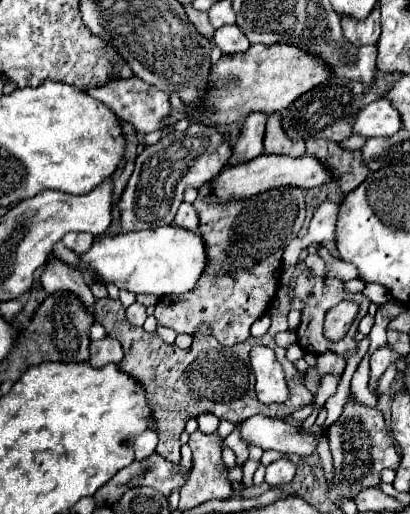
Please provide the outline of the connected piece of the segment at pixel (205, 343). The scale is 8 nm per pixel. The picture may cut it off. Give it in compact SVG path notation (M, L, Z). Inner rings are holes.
M283 284L277 292L279 300L279 312L275 316L271 316L271 328L265 336L261 338L249 338L241 344L235 344L231 348L221 346L215 336L209 332L207 326L201 326L195 334L193 334L193 344L187 350L181 350L177 344L165 344L159 334L155 332L145 332L139 326L133 326L127 322L125 318L125 308L119 300L113 298L101 298L95 302L95 310L93 316L97 322L101 322L107 330L109 336L117 338L123 346L123 360L119 364L119 368L123 372L127 372L129 376L133 376L135 380L139 380L145 390L147 390L147 400L153 408L155 414L155 424L157 424L157 434L159 434L159 444L157 444L157 452L171 464L179 464L179 436L185 428L185 422L189 418L197 418L201 414L215 414L219 420L229 420L233 424L237 424L239 420L245 420L249 416L255 414L263 414L269 418L285 418L289 414L293 414L295 410L307 406L313 402L311 392L305 388L303 384L303 374L295 370L295 366L285 358L285 348L279 348L275 344L275 356L281 362L283 370L285 370L285 380L289 386L289 398L283 404L261 404L253 386L253 370L249 364L249 350L255 344L271 344L273 348L273 336L277 332L287 330L287 314L289 314L289 304L291 297L288 294L289 287Z

